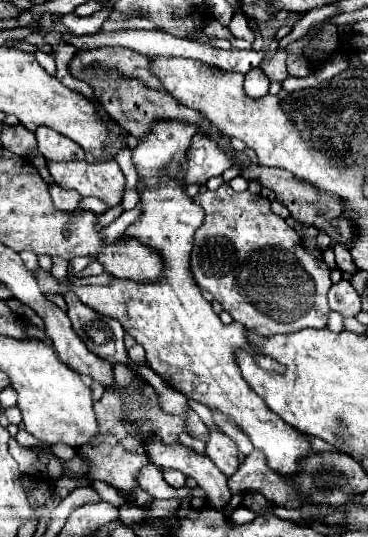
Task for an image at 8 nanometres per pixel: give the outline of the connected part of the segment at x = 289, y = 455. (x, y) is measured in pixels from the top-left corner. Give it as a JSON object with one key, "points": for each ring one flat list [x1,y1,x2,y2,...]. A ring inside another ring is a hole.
{"points":[[157,121,153,131,145,139,139,139,137,149,131,151,139,179,145,181,147,189,141,193,143,213,133,225,127,227,125,233,161,251,165,259,165,277,157,283,115,279,109,287,75,285,73,291,97,313,117,319,123,329,133,335,139,345,143,345,151,369,171,379,171,387,211,409,215,407,229,415,249,435,255,449,267,455,273,471,293,475,297,471,297,461,309,451,309,443,297,429,269,411,263,399,245,383,235,363,235,351,247,345,245,327,237,321,231,325,221,323,211,303,201,295,201,289,193,281,189,269,193,233,203,225,205,215,201,207,185,195,181,183,165,177,163,167,169,161,181,161,181,157,185,157,195,133,197,127,181,121]]}

